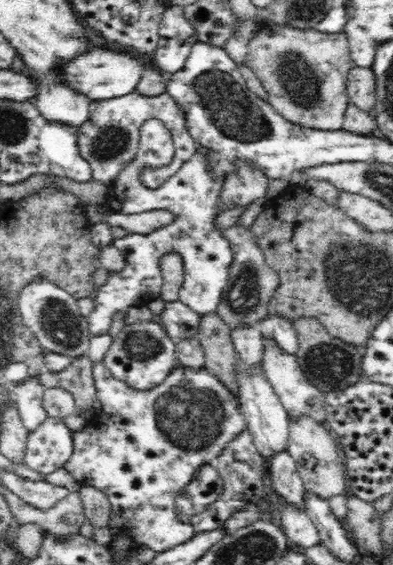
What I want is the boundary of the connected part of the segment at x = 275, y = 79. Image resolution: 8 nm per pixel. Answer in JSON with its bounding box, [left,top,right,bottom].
[245,20,356,131]

